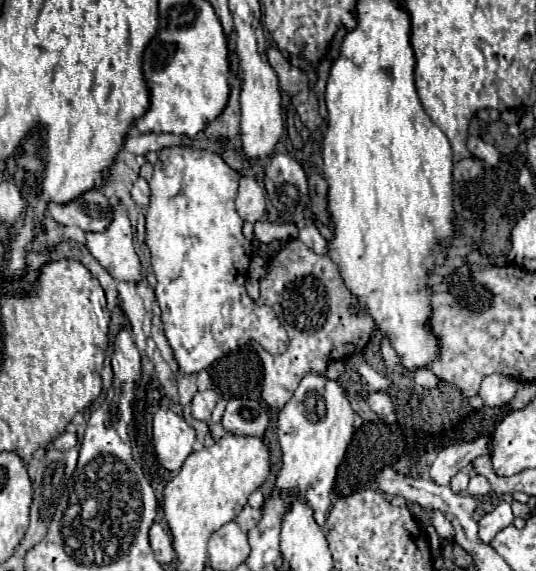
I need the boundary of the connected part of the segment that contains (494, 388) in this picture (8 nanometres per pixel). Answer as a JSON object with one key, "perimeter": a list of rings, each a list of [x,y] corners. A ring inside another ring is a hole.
{"perimeter":[[[490,374],[480,384],[478,396],[482,398],[484,406],[490,406],[490,408],[502,406],[502,404],[506,404],[508,400],[514,398],[516,386],[518,386],[518,382],[514,378],[508,378],[504,374]]]}

